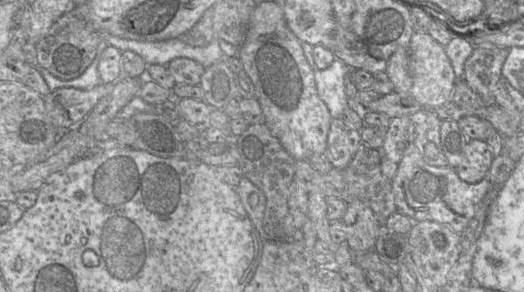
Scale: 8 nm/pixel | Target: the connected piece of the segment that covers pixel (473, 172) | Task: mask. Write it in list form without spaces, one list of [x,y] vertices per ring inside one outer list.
[[[470,140],[463,162],[455,168],[458,176],[467,183],[477,183],[485,178],[491,168],[494,156],[485,140]]]

